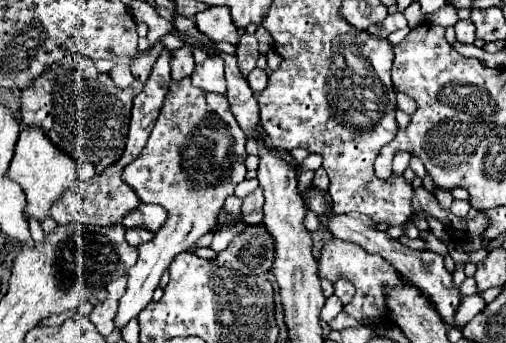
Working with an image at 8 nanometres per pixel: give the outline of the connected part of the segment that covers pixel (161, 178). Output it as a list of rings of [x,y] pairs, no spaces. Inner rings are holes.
[[[190,77],[172,81],[166,93],[164,105],[156,119],[156,125],[148,137],[148,143],[138,159],[124,167],[124,181],[138,193],[144,203],[158,203],[168,211],[168,221],[160,227],[150,243],[140,245],[140,257],[132,269],[128,269],[126,293],[120,299],[116,327],[124,327],[136,317],[150,301],[158,287],[160,275],[168,269],[172,259],[180,251],[188,251],[204,233],[212,231],[218,223],[220,211],[228,195],[246,177],[246,135],[240,129],[236,117],[232,117],[226,97],[216,93],[204,93],[190,85]],[[192,137],[203,137],[199,147],[210,149],[208,165],[192,163]],[[206,143],[206,145],[205,145]],[[190,181],[216,181],[216,183],[190,183]]]

